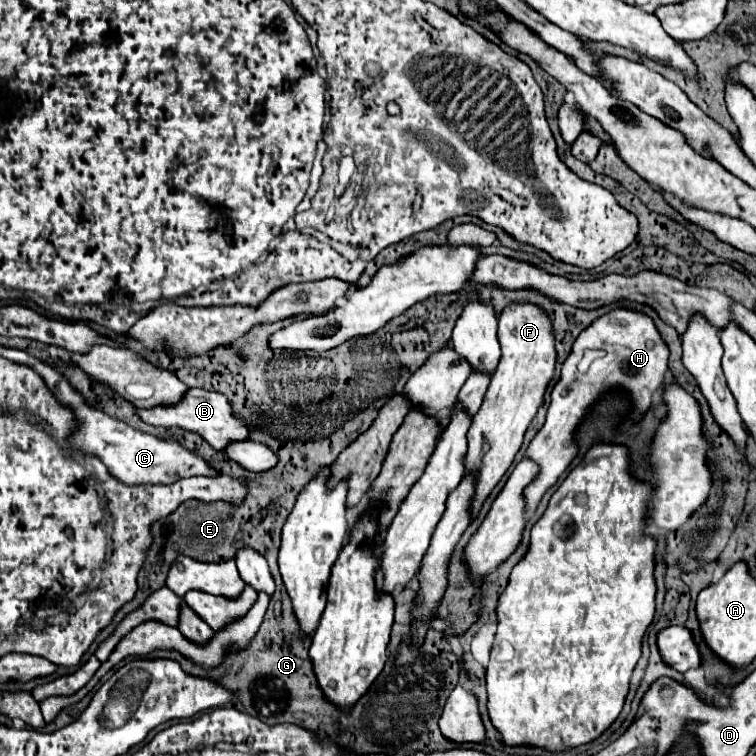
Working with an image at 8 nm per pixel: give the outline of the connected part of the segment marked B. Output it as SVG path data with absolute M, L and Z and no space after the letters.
M189 389L187 397L183 397L179 405L171 405L171 409L167 409L167 405L163 407L157 405L155 409L135 409L135 413L139 413L139 419L143 423L149 423L155 427L181 427L185 431L199 433L217 451L221 451L231 441L245 441L249 437L249 427L231 413L231 405L227 397L217 391Z

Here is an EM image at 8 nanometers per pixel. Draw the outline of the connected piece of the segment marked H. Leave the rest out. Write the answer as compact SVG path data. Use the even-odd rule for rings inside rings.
M613 309L599 317L595 323L591 323L587 329L581 331L577 341L573 343L571 355L565 359L561 369L561 379L551 391L551 405L547 411L547 421L541 427L541 431L533 437L529 443L525 457L531 457L539 465L539 473L535 475L535 481L531 481L531 487L527 485L523 493L523 511L527 513L527 519L535 513L541 497L557 483L559 475L569 467L571 459L577 453L577 447L573 443L573 431L577 423L587 413L589 405L607 389L611 387L623 387L631 401L633 401L633 419L637 421L641 413L645 413L651 405L653 391L661 385L665 373L667 373L667 361L669 361L669 349L663 337L659 335L655 321L635 309ZM585 349L603 349L605 357L595 359L587 373L579 373L577 365L585 353Z

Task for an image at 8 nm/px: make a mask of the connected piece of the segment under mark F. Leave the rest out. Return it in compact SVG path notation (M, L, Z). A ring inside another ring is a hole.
M513 301L501 311L499 343L503 353L501 361L491 377L483 405L479 413L473 417L473 425L467 433L469 451L465 457L465 469L479 471L479 483L473 501L473 517L477 515L485 497L491 493L491 489L499 483L499 479L513 463L523 443L523 435L543 403L543 395L553 377L557 361L553 321L549 313L535 303Z

